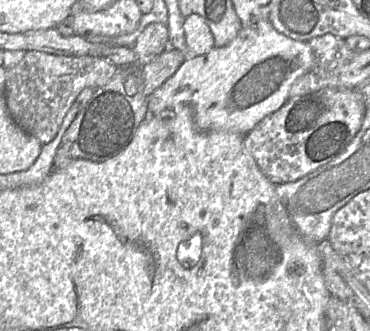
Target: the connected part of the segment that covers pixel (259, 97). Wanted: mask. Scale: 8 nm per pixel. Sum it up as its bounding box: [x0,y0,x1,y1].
[148,20,313,135]

